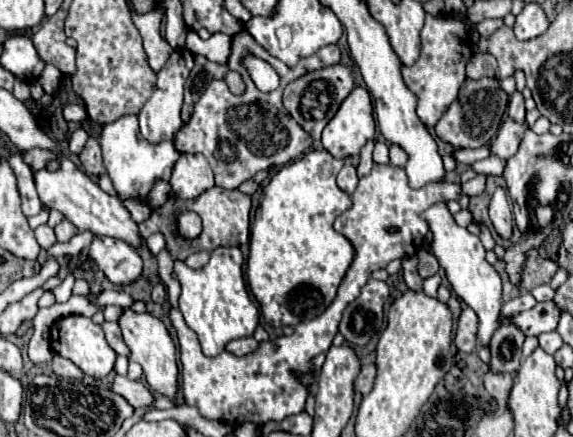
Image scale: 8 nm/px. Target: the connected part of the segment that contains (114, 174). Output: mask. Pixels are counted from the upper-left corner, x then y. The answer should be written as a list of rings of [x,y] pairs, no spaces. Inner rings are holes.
[[[125,115],[119,117],[117,121],[109,123],[103,127],[101,133],[101,147],[103,147],[103,163],[107,169],[107,175],[113,181],[115,191],[119,193],[121,199],[145,199],[147,193],[151,191],[153,183],[163,177],[171,177],[171,169],[181,157],[181,153],[175,149],[173,141],[161,141],[161,143],[149,143],[141,137],[139,133],[139,123],[137,115]]]

